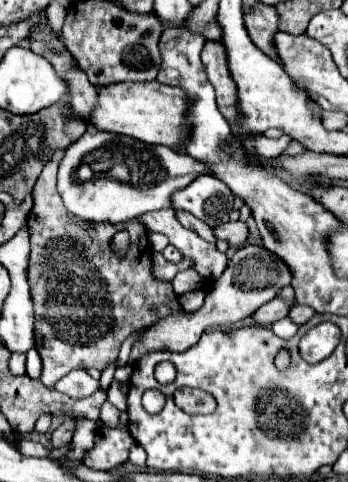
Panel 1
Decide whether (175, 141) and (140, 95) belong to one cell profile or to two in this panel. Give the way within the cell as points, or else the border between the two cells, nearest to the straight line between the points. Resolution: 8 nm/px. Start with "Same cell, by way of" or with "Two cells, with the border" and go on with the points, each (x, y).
Same cell, by way of (154, 116)

